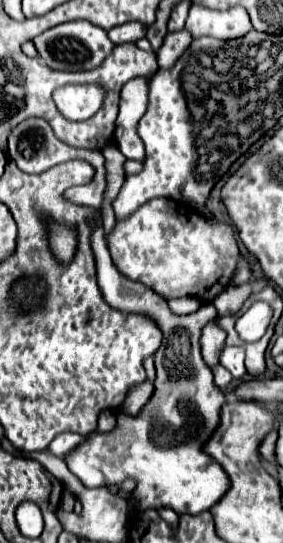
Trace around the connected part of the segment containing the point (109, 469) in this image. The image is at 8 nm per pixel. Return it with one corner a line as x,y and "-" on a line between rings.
94,214
90,244
104,300
120,312
134,312
150,318
162,330
164,338
154,354
156,390
150,402
138,416
118,414
118,426
112,432
92,432
82,446
64,458
68,470
86,488
108,484
118,486
124,478
134,478
138,482
134,490
134,504
138,508
164,506
172,508
176,514
206,512
228,492
230,486
228,474
204,452
204,444
216,432
216,424
220,424
220,406
226,402
220,388
214,386
212,372
200,354
202,328
216,320
218,312
212,304
204,304
194,314
178,316
170,310
166,298
158,296
148,286
122,276
110,258
100,214

